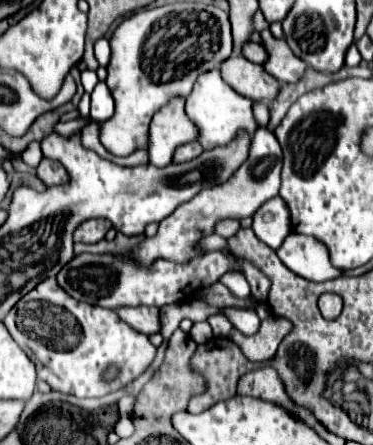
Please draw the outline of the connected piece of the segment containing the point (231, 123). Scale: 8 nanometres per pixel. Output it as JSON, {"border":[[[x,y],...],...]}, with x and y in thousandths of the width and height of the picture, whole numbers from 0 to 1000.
{"border":[[[566,155],[528,173],[528,187],[517,191],[517,204],[501,218],[496,249],[501,249],[507,267],[517,276],[528,276],[528,285],[534,285],[534,317],[539,317],[544,335],[571,335],[582,326],[614,321],[635,303],[641,290],[657,290],[673,303],[684,299],[689,276],[678,267],[673,236],[678,236],[673,222],[614,200],[614,191],[603,191],[603,182],[592,182],[592,164],[582,164],[582,155]]]}

